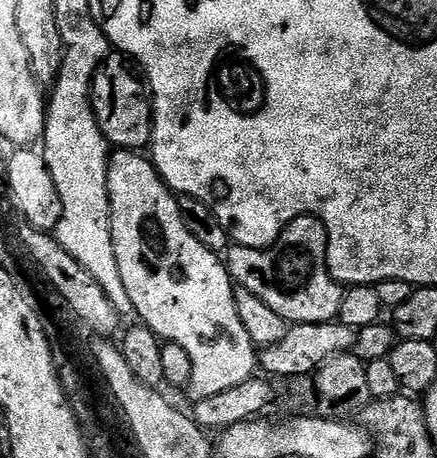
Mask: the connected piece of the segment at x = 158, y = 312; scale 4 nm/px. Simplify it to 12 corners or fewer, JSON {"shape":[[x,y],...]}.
{"shape":[[115,151],[112,246],[191,397],[256,372],[219,253],[153,159]]}

